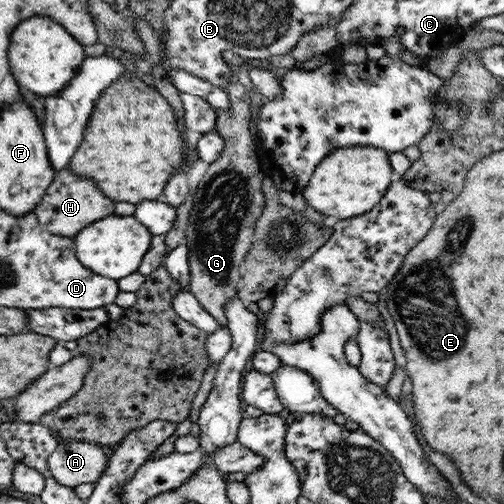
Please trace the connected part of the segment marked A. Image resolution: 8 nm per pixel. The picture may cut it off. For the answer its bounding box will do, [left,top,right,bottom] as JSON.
[47,441,108,488]

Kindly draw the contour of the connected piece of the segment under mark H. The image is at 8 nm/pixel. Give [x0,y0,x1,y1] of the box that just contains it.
[33,167,115,238]

